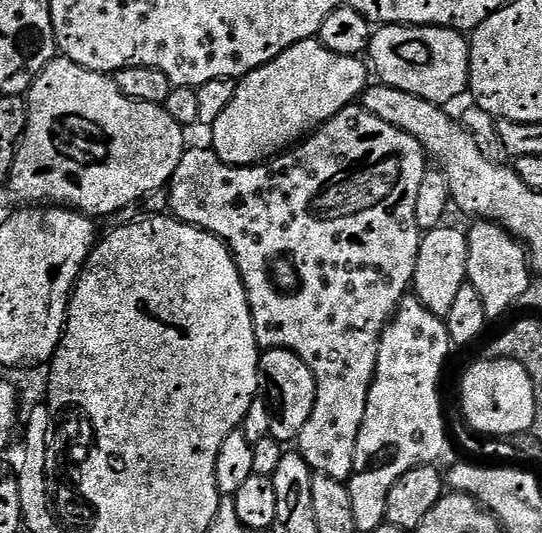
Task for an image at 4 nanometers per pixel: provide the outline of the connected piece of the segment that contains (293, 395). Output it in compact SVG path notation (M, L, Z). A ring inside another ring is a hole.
M267 348L258 357L258 370L260 373L260 388L270 411L270 435L286 446L297 441L298 435L304 430L304 422L312 418L312 406L316 406L316 378L312 370L298 355L287 348Z

